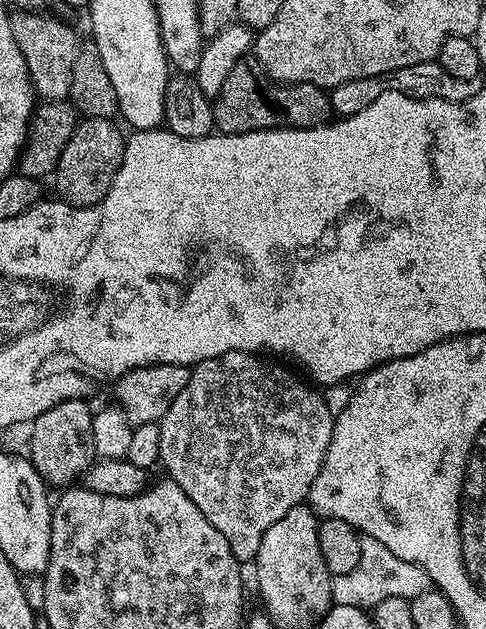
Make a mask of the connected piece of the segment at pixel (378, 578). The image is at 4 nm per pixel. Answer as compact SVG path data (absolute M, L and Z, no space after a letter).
M362 537L359 544L359 564L355 564L351 572L332 575L332 579L331 596L336 605L359 608L366 612L372 611L375 604L388 600L390 596L410 599L431 588L427 572L423 572L419 564L399 560L399 556L395 556L395 552L387 552L379 540L367 537Z

